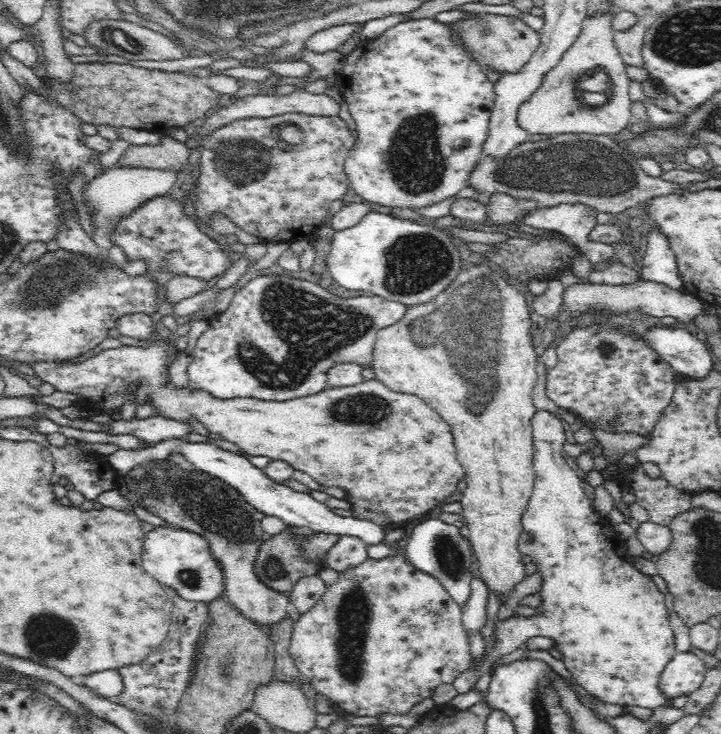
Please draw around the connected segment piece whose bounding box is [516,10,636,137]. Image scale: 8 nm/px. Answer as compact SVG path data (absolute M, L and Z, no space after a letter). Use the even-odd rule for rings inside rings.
M614 10L602 15L593 15L583 20L578 36L562 52L560 60L544 74L544 81L541 86L537 91L530 94L522 104L518 104L516 122L529 135L588 133L615 137L617 133L636 121L631 111L631 104L634 101L629 96L631 80L625 72L625 61L613 42L613 34L616 30L611 26L612 14L614 14Z

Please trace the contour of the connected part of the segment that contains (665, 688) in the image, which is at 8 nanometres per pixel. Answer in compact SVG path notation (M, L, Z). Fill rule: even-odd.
M674 652L658 674L658 691L666 696L690 695L703 682L705 666L702 658L690 652Z

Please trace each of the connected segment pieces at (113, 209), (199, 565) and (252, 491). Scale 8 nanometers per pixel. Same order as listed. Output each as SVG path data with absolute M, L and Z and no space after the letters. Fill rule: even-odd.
M103 167L98 174L94 174L92 178L85 178L86 184L82 186L82 202L84 208L90 213L90 228L92 228L92 240L103 250L108 251L112 246L111 232L114 226L122 219L133 213L140 205L150 203L151 201L167 200L167 194L174 185L177 171L175 168L150 168L150 167Z
M156 526L142 538L140 564L144 572L178 592L184 600L209 603L224 592L221 566L210 551L209 542L197 532L176 527Z
M169 437L160 441L153 441L150 448L144 448L139 454L130 455L128 458L115 456L113 462L117 469L128 470L130 466L138 463L149 464L151 459L168 459L172 453L182 454L188 462L196 466L198 471L208 473L225 484L232 486L236 492L243 496L244 501L260 510L264 514L276 516L283 520L286 524L298 526L302 530L314 530L315 532L331 532L339 536L354 536L363 540L367 545L385 543L386 534L381 524L376 524L369 518L346 518L346 516L338 516L334 514L329 506L316 501L310 494L304 492L296 492L282 483L273 482L272 479L266 477L262 470L259 470L251 464L246 458L236 455L234 452L224 450L210 442L194 442L184 437Z

